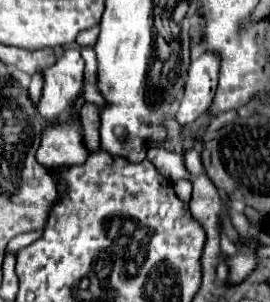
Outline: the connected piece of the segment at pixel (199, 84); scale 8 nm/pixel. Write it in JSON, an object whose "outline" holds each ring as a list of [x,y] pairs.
{"outline":[[[204,50],[204,54],[192,62],[188,70],[186,90],[176,112],[176,122],[180,124],[180,130],[206,114],[206,110],[210,108],[218,86],[218,66],[218,56],[208,50]]]}

